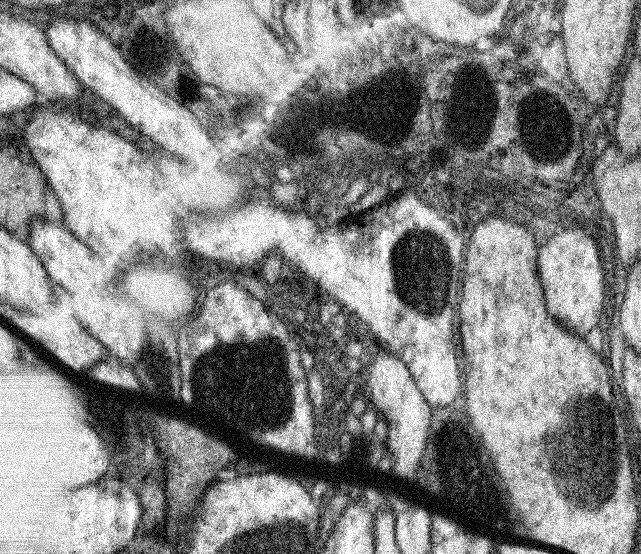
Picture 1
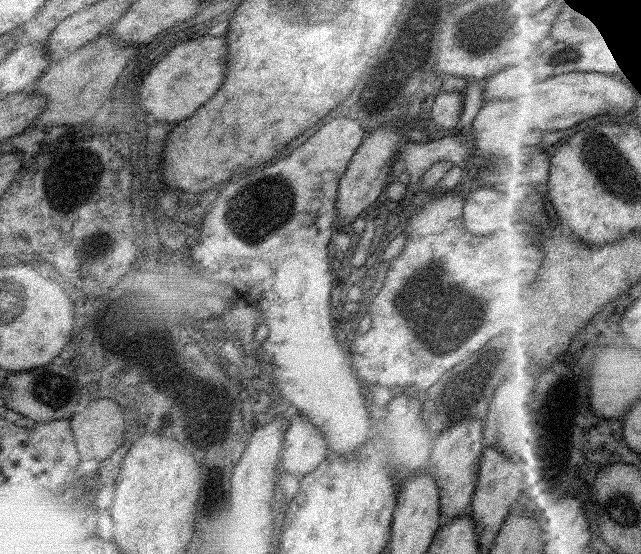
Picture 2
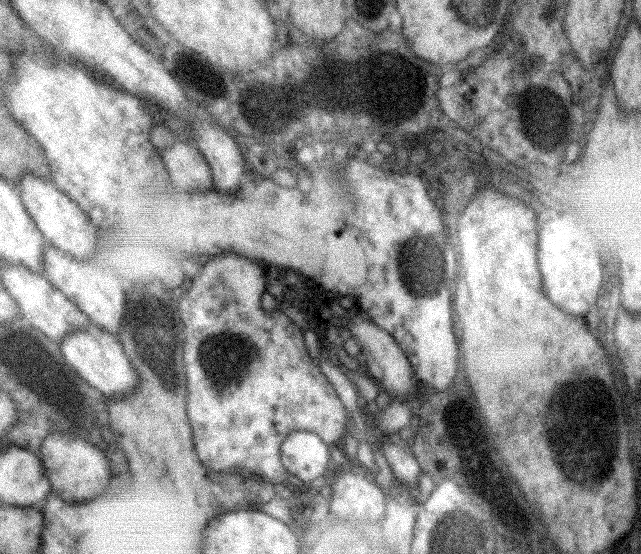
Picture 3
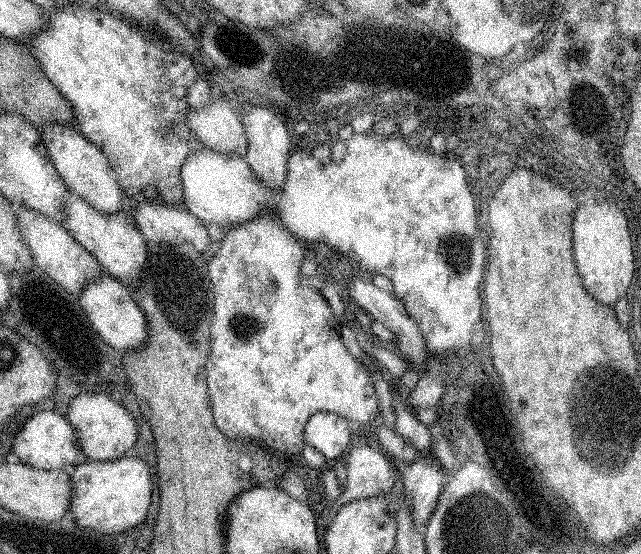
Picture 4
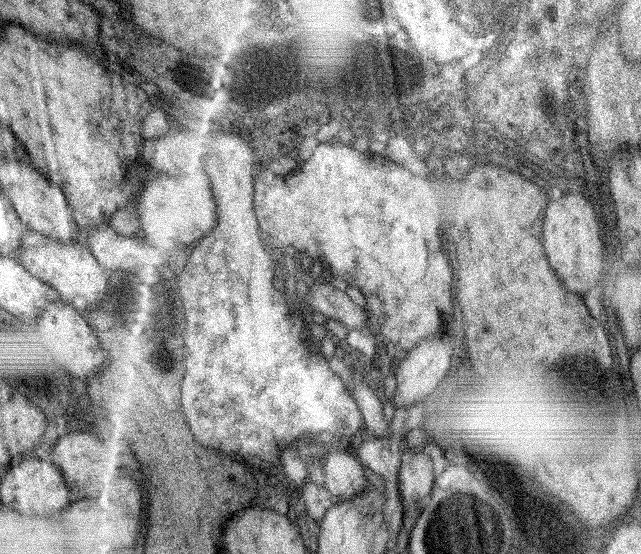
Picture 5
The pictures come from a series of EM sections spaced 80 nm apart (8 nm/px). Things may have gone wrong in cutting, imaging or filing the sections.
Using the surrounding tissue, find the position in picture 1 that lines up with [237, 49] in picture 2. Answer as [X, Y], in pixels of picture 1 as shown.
[568, 338]

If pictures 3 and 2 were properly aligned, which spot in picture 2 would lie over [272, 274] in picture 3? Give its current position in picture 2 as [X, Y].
[345, 330]

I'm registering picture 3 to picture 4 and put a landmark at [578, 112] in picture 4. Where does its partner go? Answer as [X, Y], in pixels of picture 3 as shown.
[537, 119]

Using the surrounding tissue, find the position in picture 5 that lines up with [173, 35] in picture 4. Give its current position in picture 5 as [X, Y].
[126, 73]

